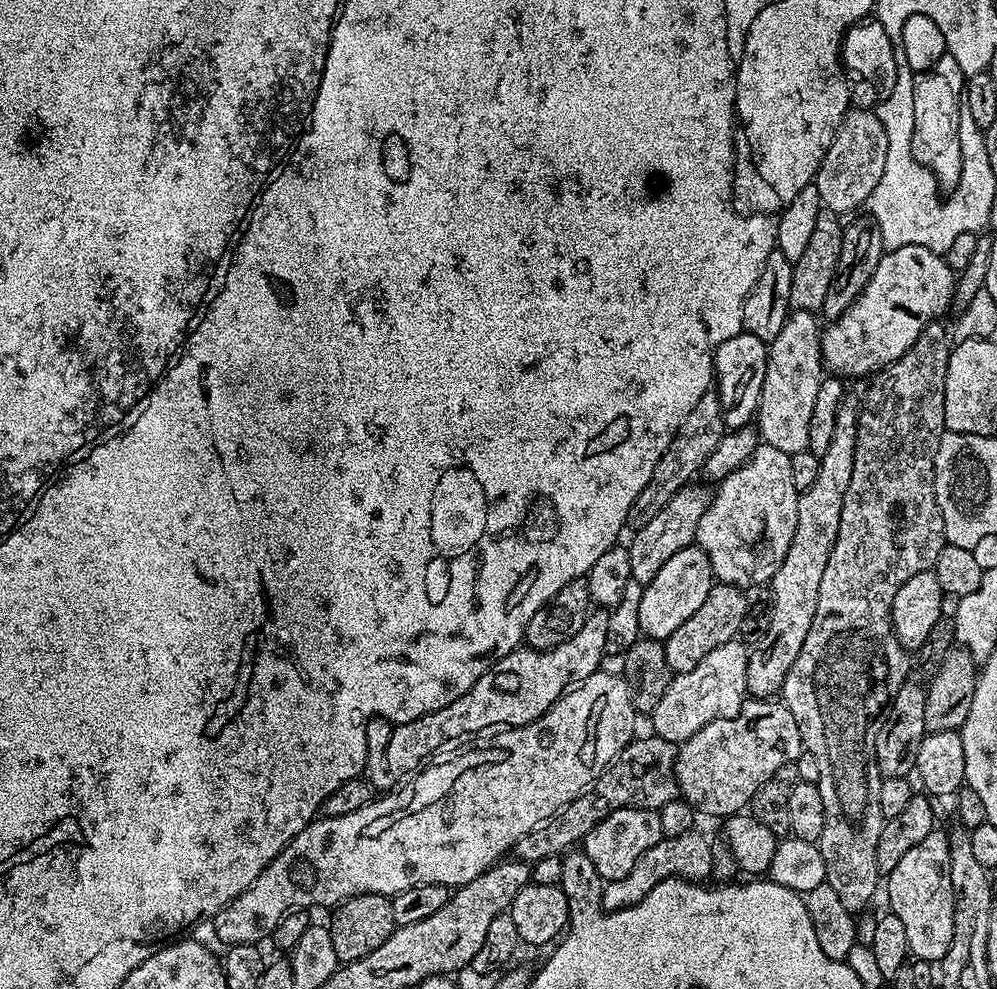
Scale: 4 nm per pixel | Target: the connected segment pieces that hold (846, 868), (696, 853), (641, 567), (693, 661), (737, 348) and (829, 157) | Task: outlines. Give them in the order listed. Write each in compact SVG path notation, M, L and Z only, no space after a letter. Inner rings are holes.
M937 322L926 326L926 330L922 330L922 334L918 334L918 342L914 342L914 346L910 346L910 350L906 350L906 354L902 354L902 358L898 358L898 362L894 362L890 366L886 366L882 371L875 373L871 377L872 385L868 388L868 393L865 394L864 400L859 401L860 417L856 419L856 445L854 446L854 474L850 474L850 486L846 486L846 498L842 502L842 518L838 526L838 538L834 542L834 550L830 550L830 562L826 562L826 571L822 574L822 582L818 590L818 606L814 610L814 622L810 622L810 630L806 634L806 642L802 642L802 650L798 650L798 658L794 658L794 666L790 666L790 674L786 674L786 682L782 689L782 703L790 710L790 714L794 714L794 722L798 722L798 730L800 731L801 745L806 749L807 755L814 758L814 762L818 762L818 774L820 775L820 793L822 794L822 806L826 809L826 826L822 826L822 834L818 841L821 850L822 859L825 862L825 878L826 883L834 886L834 891L838 893L839 900L842 901L842 906L846 906L846 910L850 910L854 914L860 914L871 905L874 898L875 887L882 878L882 873L878 870L878 838L882 835L882 826L884 825L884 815L880 803L878 802L878 790L880 789L880 781L882 779L880 768L876 765L876 739L878 738L878 730L882 717L891 709L892 699L894 694L898 694L898 690L909 679L908 676L908 656L909 649L903 648L898 642L895 630L892 629L892 607L894 606L894 594L898 594L898 590L902 586L902 582L910 582L910 578L914 578L914 574L922 574L923 572L933 571L938 562L938 554L945 546L944 539L944 523L942 522L942 514L938 510L938 502L936 501L936 467L934 466L934 458L938 450L938 442L942 438L942 434L946 431L944 426L944 391L946 390L946 366L948 359L952 353L950 343L948 344L948 336L950 340L950 332L943 328L943 323Z
M693 830L682 834L681 836L665 836L642 858L638 858L638 863L630 869L630 874L626 878L607 881L603 885L600 893L600 906L606 912L618 912L627 910L632 905L642 902L658 882L662 882L671 876L679 876L682 880L691 880L693 882L704 882L712 875L712 844L710 840L700 833L700 830Z
M696 483L685 484L682 490L678 490L678 494L674 494L674 498L670 498L670 502L666 502L666 506L662 506L661 512L654 519L631 533L632 541L626 544L630 554L630 574L639 584L648 584L654 574L666 566L668 559L678 554L678 550L693 547L698 522L702 514L706 514L714 495L711 487L703 488Z
M713 583L710 594L706 594L706 602L702 602L702 606L698 606L698 610L694 610L694 614L690 614L690 618L686 618L686 622L682 622L682 626L678 626L678 630L663 641L666 662L673 674L694 670L694 666L698 666L698 662L702 662L710 650L739 637L739 627L742 620L747 618L750 607L750 600L744 596L747 595L743 588Z
M742 330L734 338L726 338L716 348L714 391L720 397L725 429L747 428L753 423L756 407L760 405L760 395L767 369L768 344L754 334Z
M852 108L842 118L838 130L834 134L834 142L830 142L830 150L820 163L820 169L816 171L814 181L818 194L820 195L821 205L827 211L837 214L852 212L855 208L864 208L868 199L872 196L874 186L878 186L878 178L882 178L882 170L886 170L886 126L880 120L875 111L867 108Z

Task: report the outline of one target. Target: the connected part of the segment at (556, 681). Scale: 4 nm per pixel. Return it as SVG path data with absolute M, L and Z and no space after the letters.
M589 611L582 630L578 630L570 642L562 642L562 646L549 652L539 652L527 646L518 647L506 654L499 664L492 665L490 672L482 674L472 689L462 694L462 698L450 702L450 706L442 706L442 710L434 710L434 714L395 725L384 748L373 747L369 751L366 776L373 789L395 789L399 780L407 781L419 772L435 757L432 755L439 748L446 747L451 740L460 740L471 732L484 732L487 728L521 728L542 718L542 714L546 714L546 710L550 710L550 706L554 706L554 702L558 702L565 692L600 671L600 663L605 656L607 621L607 611Z

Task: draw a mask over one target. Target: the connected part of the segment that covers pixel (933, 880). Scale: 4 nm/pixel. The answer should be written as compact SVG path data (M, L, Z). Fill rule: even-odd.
M934 830L913 846L894 870L887 873L886 881L889 886L888 908L891 915L902 918L902 926L906 926L906 942L909 953L917 960L938 962L950 950L950 938L954 934L954 890L950 886L950 846L948 832Z

